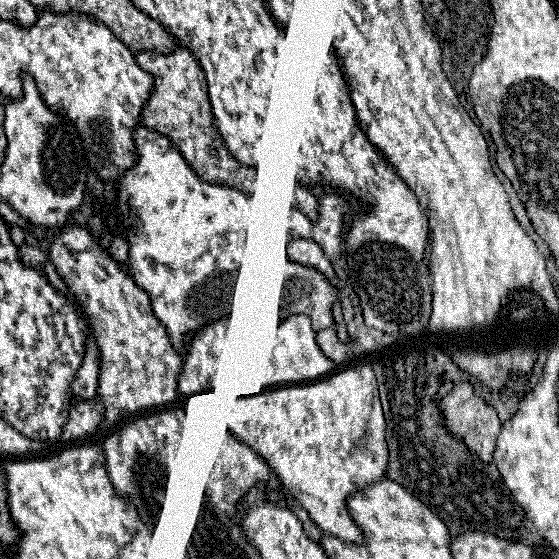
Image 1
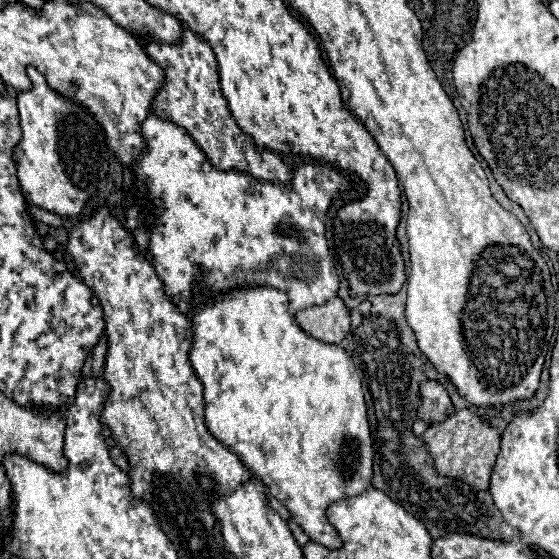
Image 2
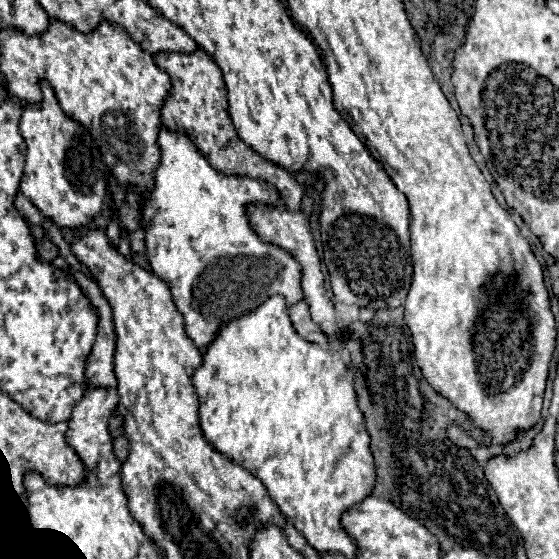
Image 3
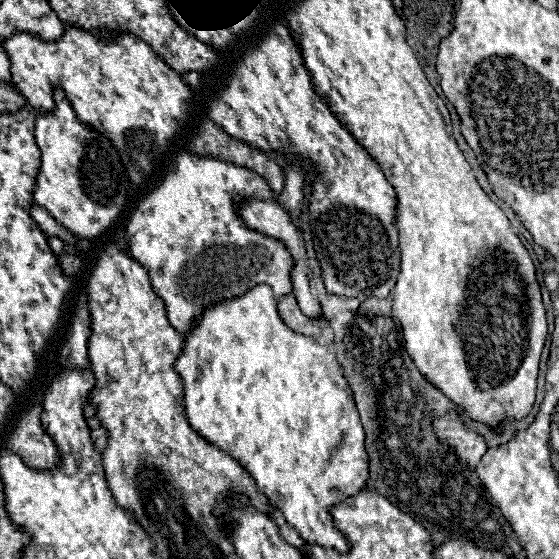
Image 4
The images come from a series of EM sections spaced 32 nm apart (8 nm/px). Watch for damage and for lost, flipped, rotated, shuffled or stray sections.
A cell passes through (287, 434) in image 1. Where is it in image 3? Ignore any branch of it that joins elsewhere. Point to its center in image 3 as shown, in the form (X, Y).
(285, 409)

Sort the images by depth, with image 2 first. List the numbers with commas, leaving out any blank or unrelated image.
2, 1, 4, 3

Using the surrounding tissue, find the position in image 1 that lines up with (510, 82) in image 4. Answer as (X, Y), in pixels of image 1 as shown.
(542, 108)

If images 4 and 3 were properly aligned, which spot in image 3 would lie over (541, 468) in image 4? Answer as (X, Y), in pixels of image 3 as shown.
(546, 471)

